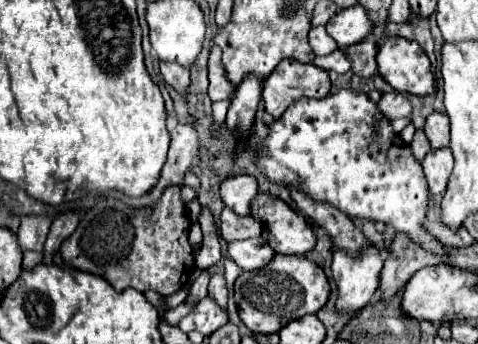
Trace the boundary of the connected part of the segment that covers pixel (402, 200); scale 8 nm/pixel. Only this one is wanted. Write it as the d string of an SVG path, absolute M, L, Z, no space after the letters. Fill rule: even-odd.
M342 88L320 100L300 98L298 102L292 102L286 112L268 126L262 148L256 150L256 168L276 186L296 188L306 196L310 194L312 200L342 210L346 216L390 224L396 232L404 232L412 242L424 246L424 250L448 256L446 246L422 226L430 204L430 190L422 164L416 160L412 148L402 140L402 136L394 132L392 120L380 114L378 104L362 90Z

